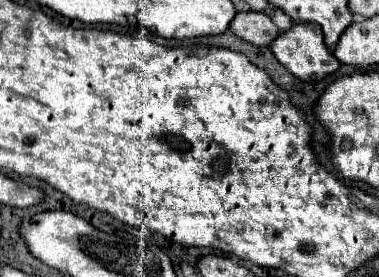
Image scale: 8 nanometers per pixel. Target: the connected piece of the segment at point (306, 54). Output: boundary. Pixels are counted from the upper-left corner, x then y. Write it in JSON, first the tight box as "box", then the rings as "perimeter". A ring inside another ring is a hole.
{"box":[270,24,340,82],"perimeter":[[[292,24],[286,32],[282,32],[270,46],[276,60],[292,72],[296,78],[304,82],[318,82],[324,76],[336,72],[340,68],[340,62],[334,58],[334,54],[326,48],[322,38],[322,28],[318,24]]]}

